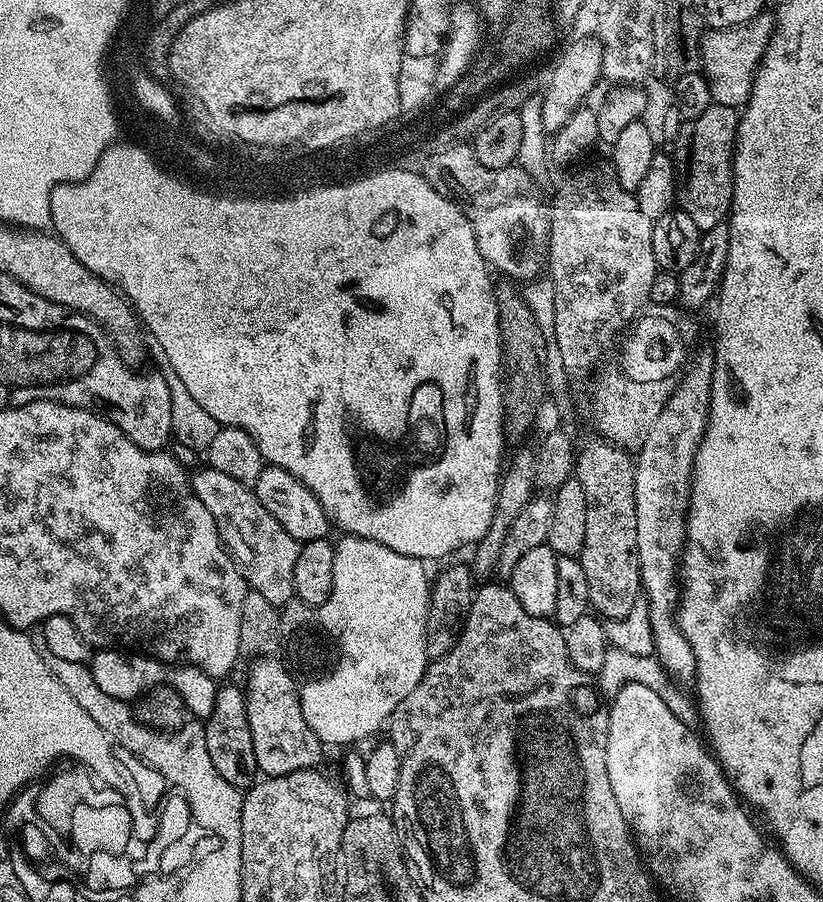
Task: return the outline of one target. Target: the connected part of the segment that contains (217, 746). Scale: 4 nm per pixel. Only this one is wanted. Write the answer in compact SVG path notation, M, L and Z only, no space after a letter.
M221 683L216 690L214 710L203 721L206 730L206 750L214 761L214 770L230 782L230 786L247 790L256 783L258 769L254 758L254 738L250 734L250 718L246 714L246 692L236 684Z

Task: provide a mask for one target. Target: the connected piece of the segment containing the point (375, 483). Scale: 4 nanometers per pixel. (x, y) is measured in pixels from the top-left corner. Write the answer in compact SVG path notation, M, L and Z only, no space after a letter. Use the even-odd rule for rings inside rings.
M420 380L412 392L408 392L408 408L404 408L404 428L400 428L400 436L380 436L380 432L372 432L368 424L364 424L364 416L360 416L360 408L344 408L344 440L348 440L348 452L352 452L352 468L356 468L356 480L360 480L360 492L372 500L372 504L388 504L388 500L396 500L400 492L404 492L406 476L410 464L404 461L404 448L419 462L420 468L436 468L436 464L444 464L444 456L448 456L448 444L452 444L452 428L448 428L448 396L444 396L444 388L440 388L440 380ZM424 386L436 386L440 390L440 410L442 410L442 432L440 442L434 448L422 448L416 438L410 438L410 410L414 396Z

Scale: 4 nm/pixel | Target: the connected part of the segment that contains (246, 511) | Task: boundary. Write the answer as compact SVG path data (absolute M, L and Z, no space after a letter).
M201 466L196 473L191 473L190 479L198 502L210 510L218 526L218 534L247 580L249 589L277 606L293 600L296 595L294 562L298 562L301 541L290 538L290 534L286 534L282 525L266 511L266 506L258 502L255 491L238 482L238 478L230 478L230 474L222 474L222 470Z

